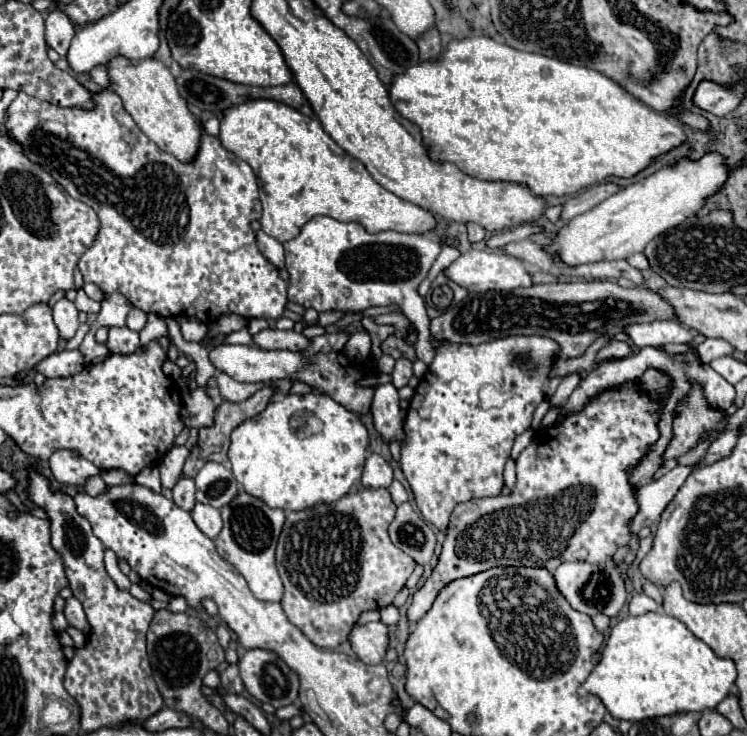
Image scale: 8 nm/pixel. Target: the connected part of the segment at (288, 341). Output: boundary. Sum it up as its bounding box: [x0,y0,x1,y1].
[253,330,311,352]

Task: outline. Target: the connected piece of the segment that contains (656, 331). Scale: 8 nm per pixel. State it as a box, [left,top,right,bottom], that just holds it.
[625,320,693,348]

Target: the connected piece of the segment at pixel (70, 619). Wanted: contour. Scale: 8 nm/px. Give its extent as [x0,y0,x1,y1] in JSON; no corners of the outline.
[63,598,89,634]

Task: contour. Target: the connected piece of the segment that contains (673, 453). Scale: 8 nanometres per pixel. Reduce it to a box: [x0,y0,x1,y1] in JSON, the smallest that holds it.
[663,382,723,460]

